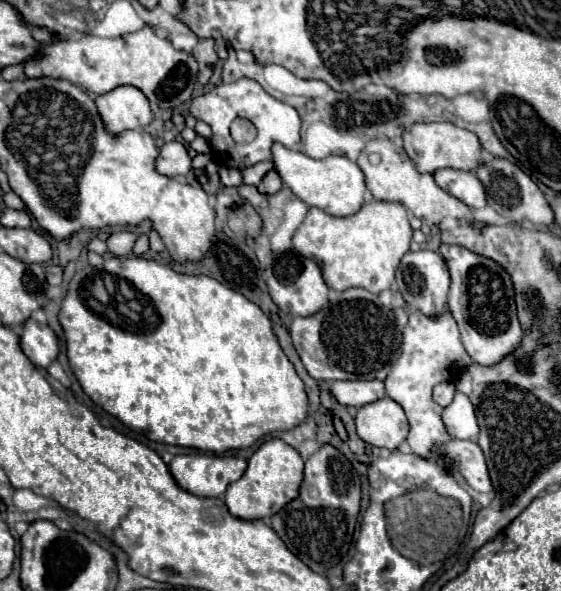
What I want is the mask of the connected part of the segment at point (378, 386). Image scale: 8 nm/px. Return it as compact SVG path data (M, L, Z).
M372 379L372 381L334 381L332 393L338 399L338 403L342 403L346 407L356 407L356 409L386 397L384 383L378 379Z

